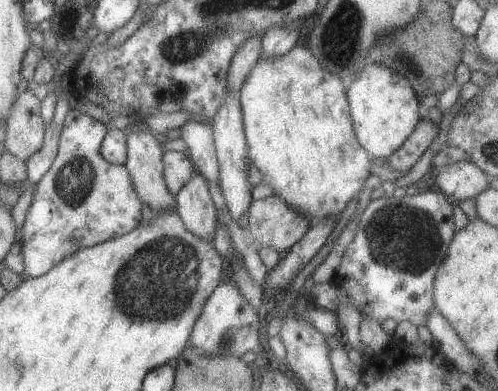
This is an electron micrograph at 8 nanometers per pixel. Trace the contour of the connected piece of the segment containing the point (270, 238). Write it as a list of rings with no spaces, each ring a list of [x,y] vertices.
[[[273,195],[252,200],[247,214],[248,231],[261,247],[289,250],[309,228],[304,215],[297,214]]]

